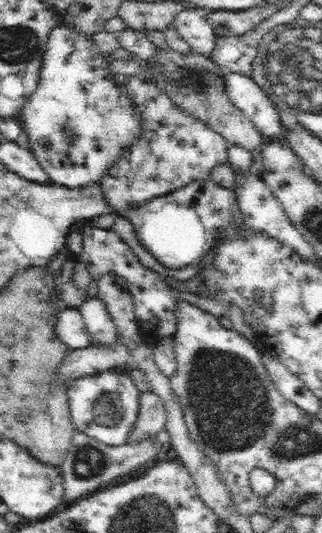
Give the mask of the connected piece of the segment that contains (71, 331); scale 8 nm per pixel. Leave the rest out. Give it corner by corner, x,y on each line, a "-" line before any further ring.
65,308
61,311
56,333
69,350
84,349
91,344
81,312
77,308

